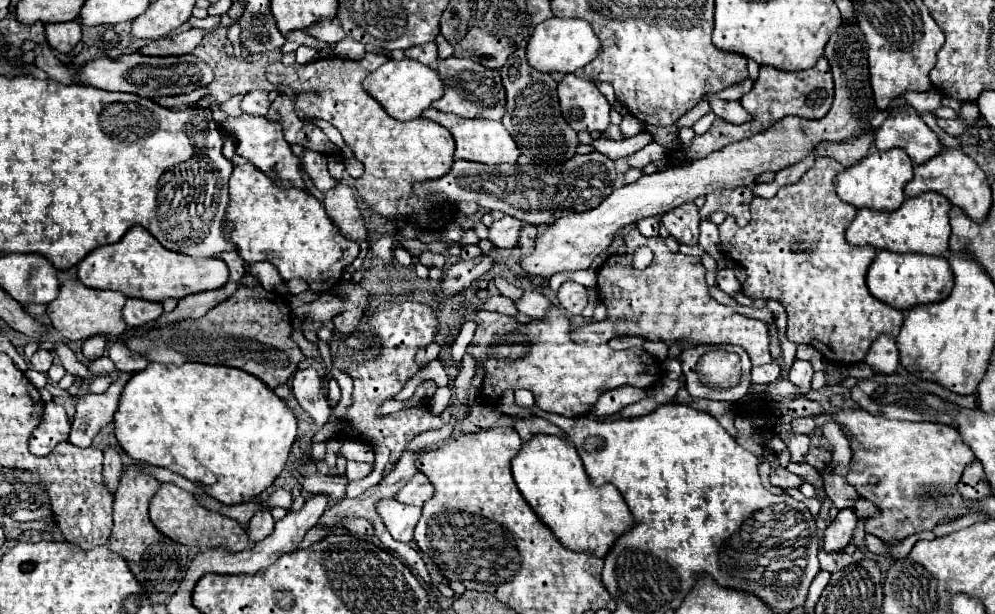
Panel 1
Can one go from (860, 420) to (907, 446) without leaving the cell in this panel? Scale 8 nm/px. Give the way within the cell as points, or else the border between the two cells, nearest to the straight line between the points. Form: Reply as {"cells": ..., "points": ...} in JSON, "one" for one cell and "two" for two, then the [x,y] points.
{"cells":"one","points":[[879,442]]}

